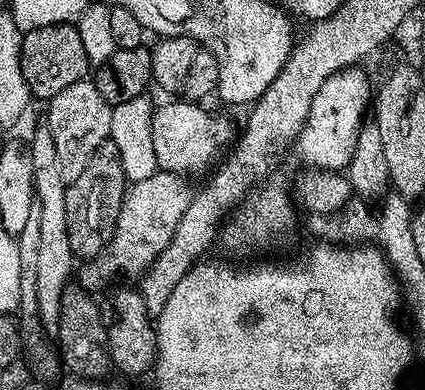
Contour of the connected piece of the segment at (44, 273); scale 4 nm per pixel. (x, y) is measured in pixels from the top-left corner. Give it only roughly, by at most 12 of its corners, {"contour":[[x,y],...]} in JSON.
{"contour":[[48,127],[28,145],[40,253],[38,314],[56,329],[75,257],[67,181]]}

